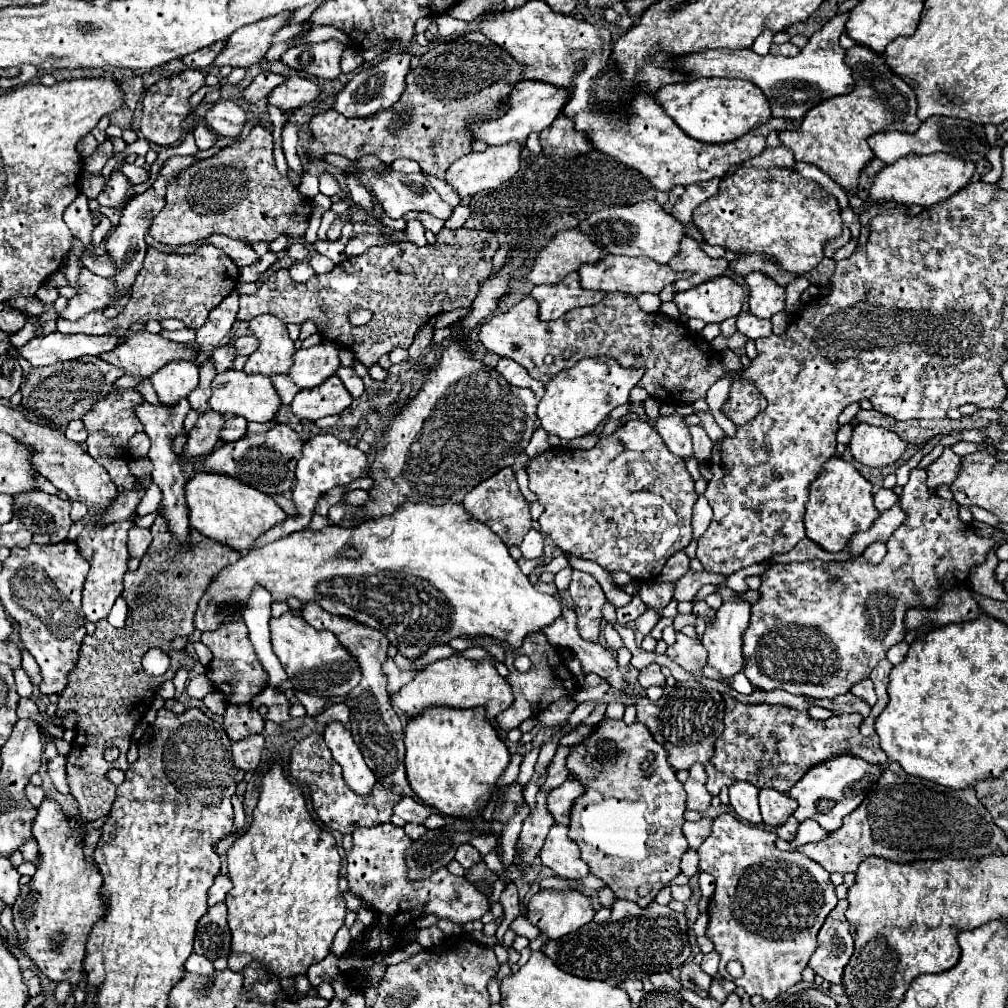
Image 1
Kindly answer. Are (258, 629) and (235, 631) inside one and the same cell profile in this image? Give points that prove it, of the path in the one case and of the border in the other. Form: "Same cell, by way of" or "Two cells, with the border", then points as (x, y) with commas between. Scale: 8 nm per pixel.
Two cells, with the border (242, 618), (248, 629), (249, 641), (263, 669), (266, 671), (268, 686)

